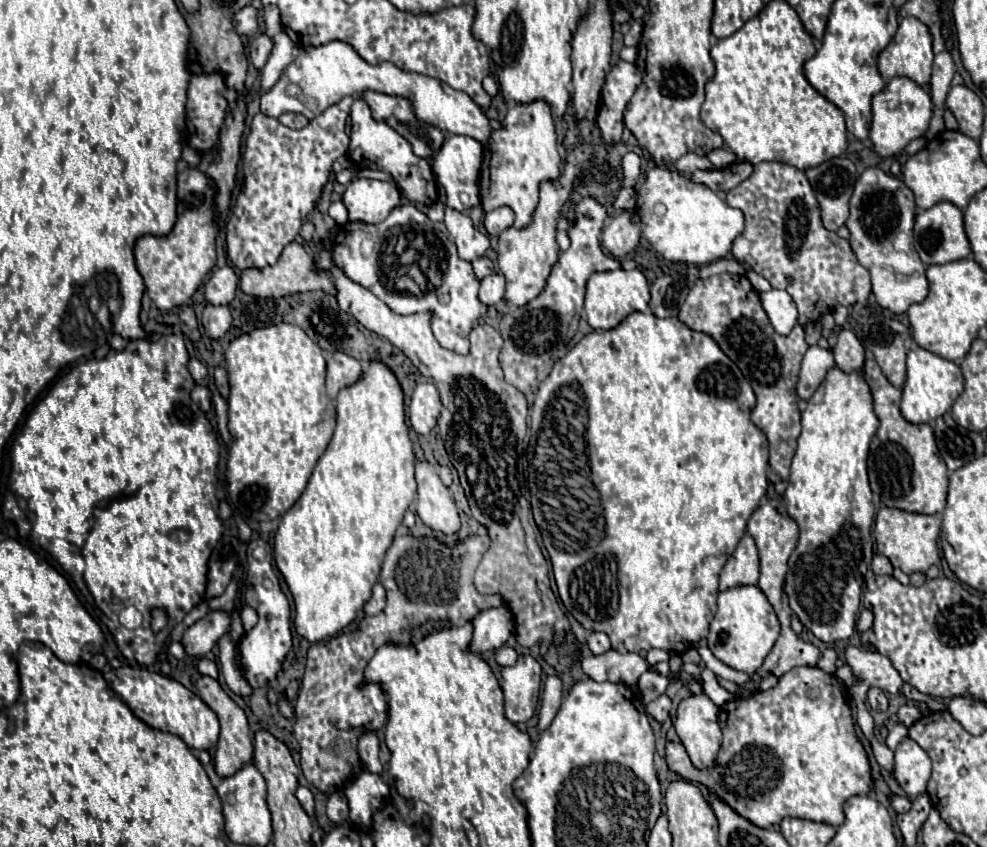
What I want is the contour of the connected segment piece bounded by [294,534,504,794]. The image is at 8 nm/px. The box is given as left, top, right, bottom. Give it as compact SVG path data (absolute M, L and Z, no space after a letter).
M400 536L394 538L390 550L386 552L382 572L380 572L380 584L386 588L386 608L378 616L364 616L356 632L346 632L338 634L326 642L316 642L308 648L308 658L306 658L306 672L302 678L302 686L296 698L296 740L300 744L300 766L306 776L306 780L318 788L324 794L342 790L348 782L352 782L360 770L362 762L358 756L358 738L364 732L376 732L378 728L384 726L386 722L386 696L380 686L362 686L364 678L364 668L368 660L374 656L374 652L386 644L386 642L396 642L396 644L410 644L412 640L412 626L430 620L450 620L454 626L464 626L470 622L478 612L486 608L494 608L504 604L502 596L482 596L474 584L474 572L476 566L480 564L484 552L490 548L490 538L488 536L472 536L466 542L458 542L454 548L442 546L436 538L414 538L414 536Z

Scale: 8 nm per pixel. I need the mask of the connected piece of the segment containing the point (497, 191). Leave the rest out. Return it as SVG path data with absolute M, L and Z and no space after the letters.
M534 100L534 104L514 104L508 110L502 124L504 126L500 130L494 130L490 142L484 146L484 162L480 172L480 198L486 212L492 212L498 206L510 206L516 214L514 226L524 228L530 224L532 212L538 206L538 184L542 180L552 180L560 176L562 158L556 146L556 130L554 130L550 104L546 104L544 100Z

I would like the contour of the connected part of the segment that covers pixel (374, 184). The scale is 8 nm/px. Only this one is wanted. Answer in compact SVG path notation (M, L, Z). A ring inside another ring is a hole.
M358 178L350 182L342 200L348 208L350 220L378 224L400 204L400 192L392 182Z

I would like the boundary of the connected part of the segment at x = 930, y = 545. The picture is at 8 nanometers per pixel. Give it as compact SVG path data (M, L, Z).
M880 508L876 514L874 538L878 554L886 556L894 568L900 568L904 574L926 572L932 564L940 560L938 554L938 536L940 536L940 518L926 514L912 514L896 508Z

